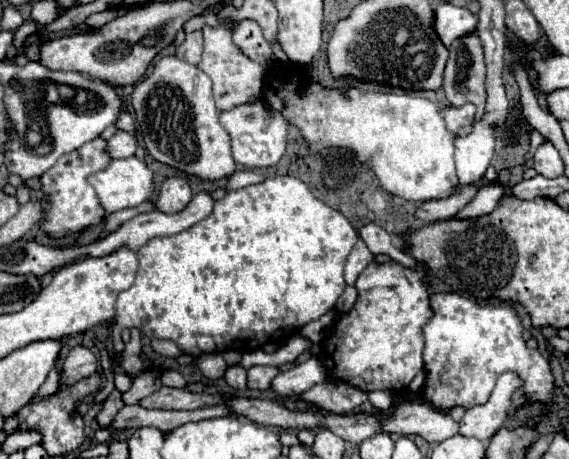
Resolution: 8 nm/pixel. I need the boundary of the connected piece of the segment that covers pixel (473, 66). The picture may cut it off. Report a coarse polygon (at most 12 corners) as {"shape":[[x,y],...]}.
{"shape":[[477,34],[457,38],[443,90],[451,106],[485,116],[485,60]]}

